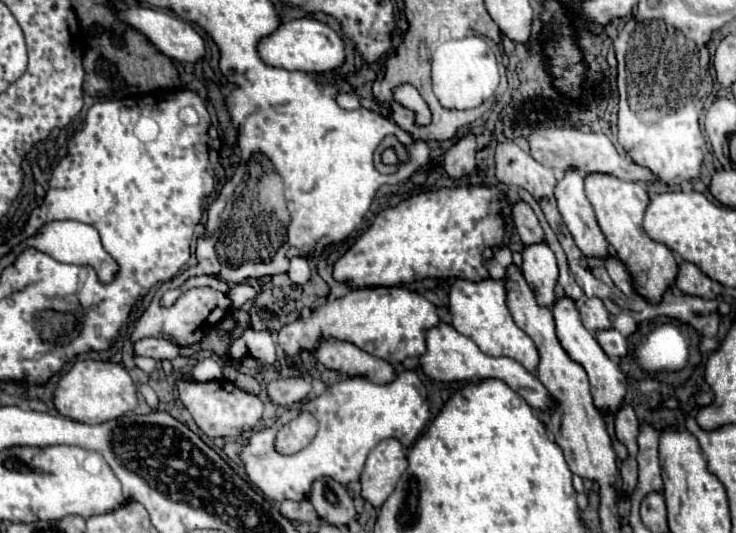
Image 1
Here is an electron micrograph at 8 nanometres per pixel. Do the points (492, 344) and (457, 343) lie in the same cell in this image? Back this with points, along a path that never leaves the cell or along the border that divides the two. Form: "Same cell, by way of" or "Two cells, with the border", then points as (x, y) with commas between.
Two cells, with the border (452, 325), (457, 332), (471, 338), (481, 349), (481, 352), (494, 357), (506, 356), (514, 358), (529, 372), (536, 373)

